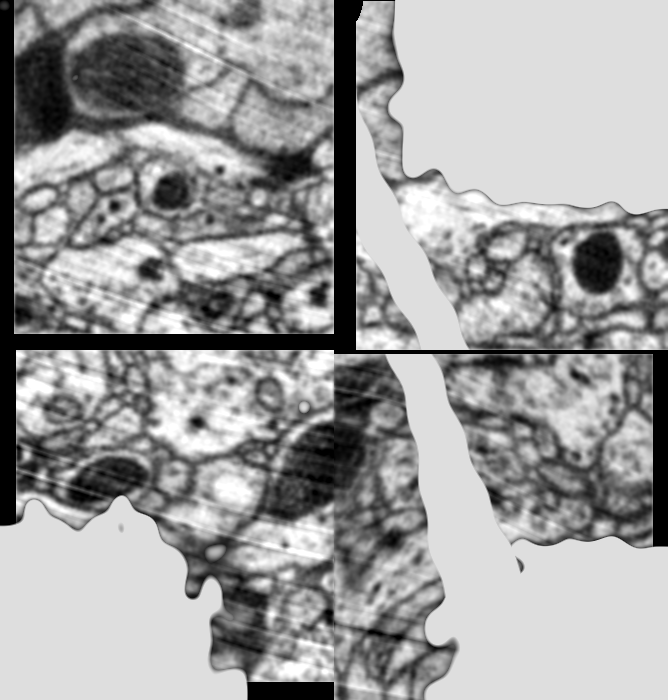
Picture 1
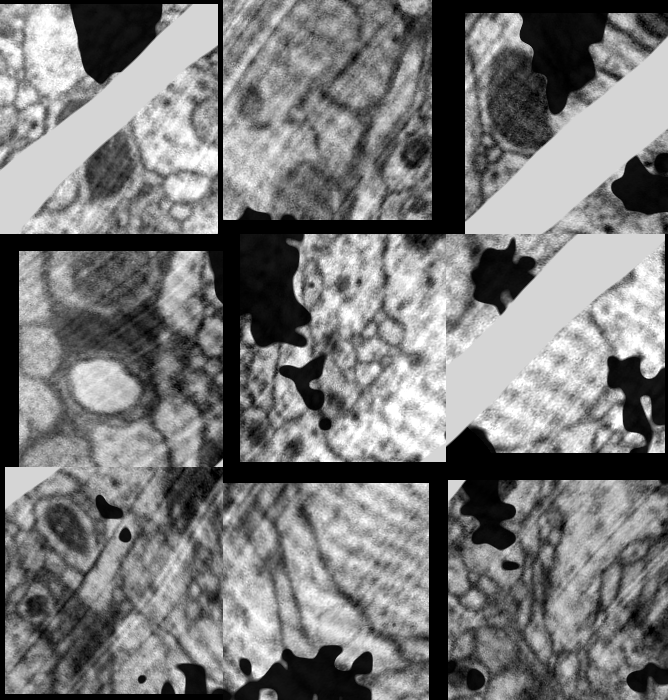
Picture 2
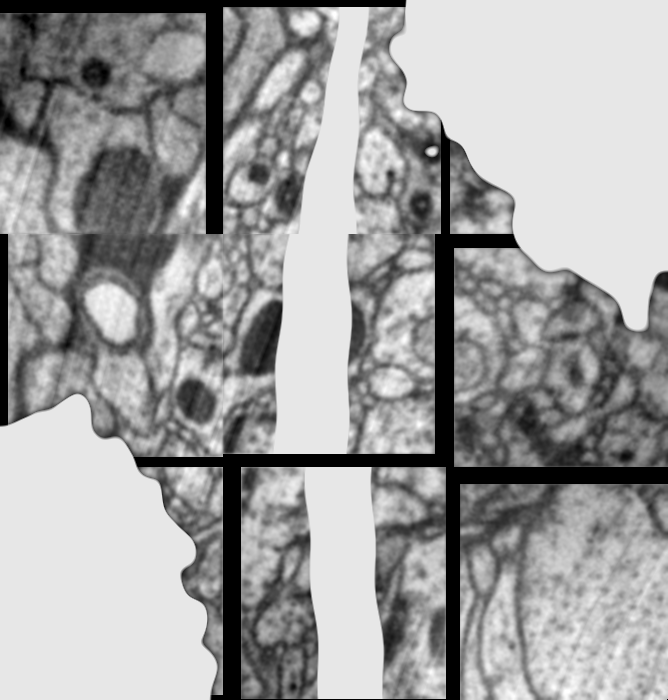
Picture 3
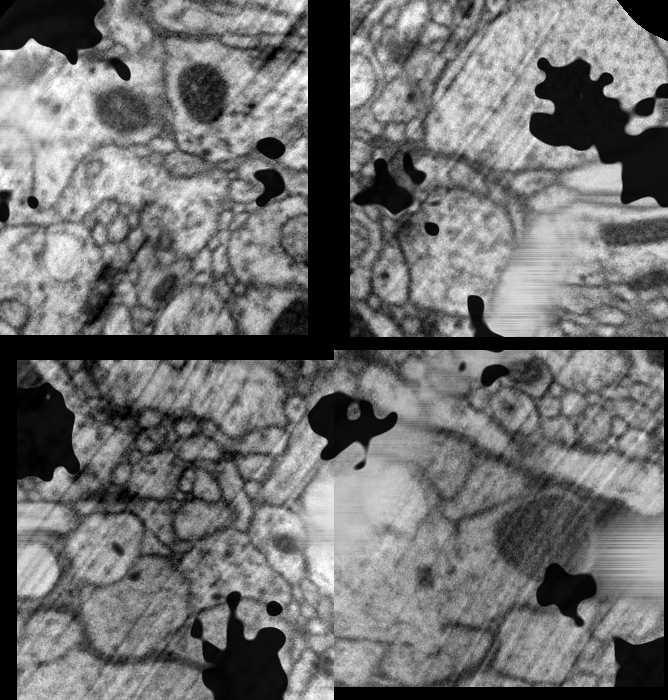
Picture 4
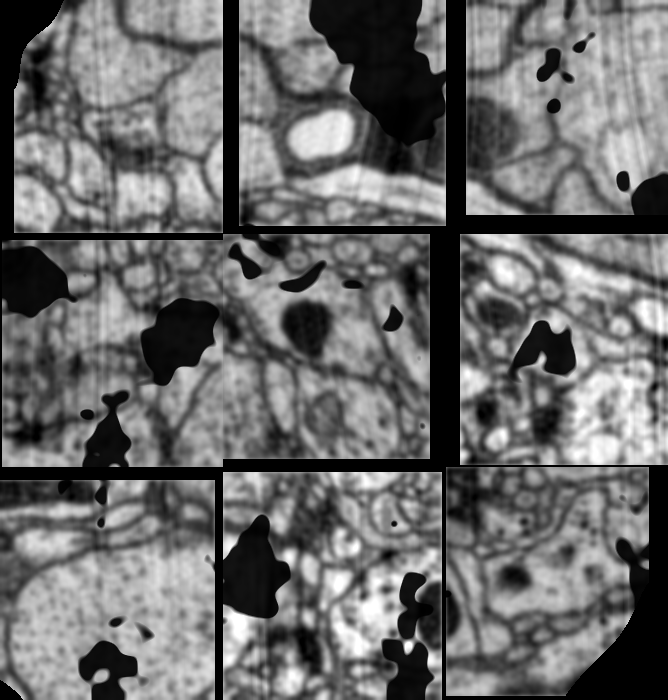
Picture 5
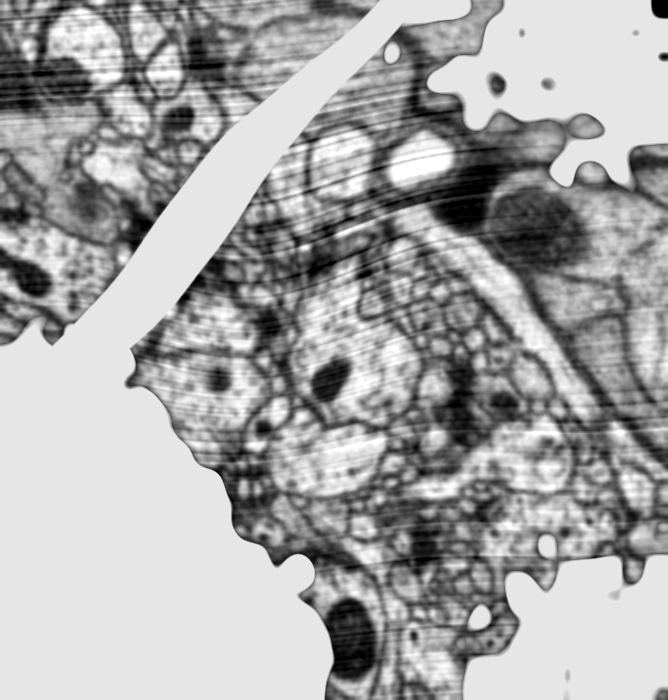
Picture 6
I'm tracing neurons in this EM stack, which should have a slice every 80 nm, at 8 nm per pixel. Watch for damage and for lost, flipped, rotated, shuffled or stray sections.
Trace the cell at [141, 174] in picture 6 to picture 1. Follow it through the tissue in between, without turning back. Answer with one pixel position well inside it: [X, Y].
[575, 402]

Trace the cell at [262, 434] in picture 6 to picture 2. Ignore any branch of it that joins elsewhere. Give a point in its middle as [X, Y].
[187, 188]

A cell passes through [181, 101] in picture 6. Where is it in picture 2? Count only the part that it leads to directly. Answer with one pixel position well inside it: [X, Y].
[454, 578]

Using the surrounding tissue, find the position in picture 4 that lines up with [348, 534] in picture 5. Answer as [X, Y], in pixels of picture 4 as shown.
[303, 160]

